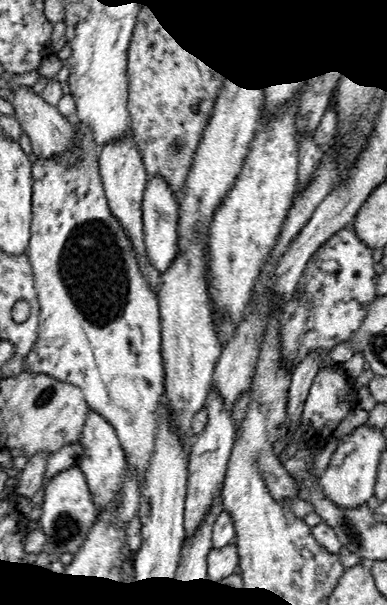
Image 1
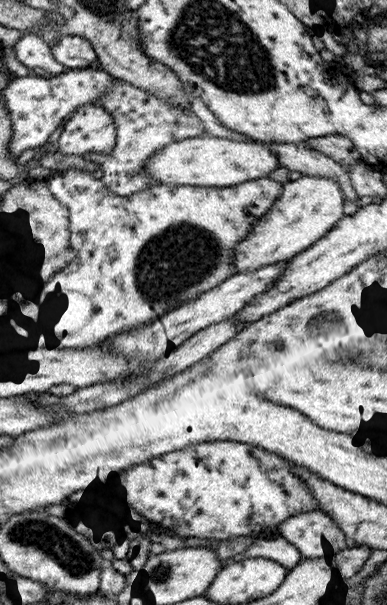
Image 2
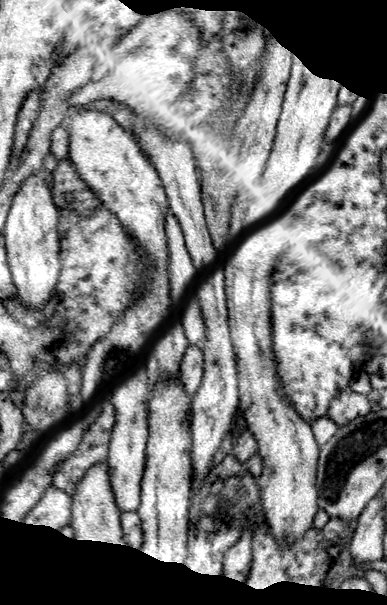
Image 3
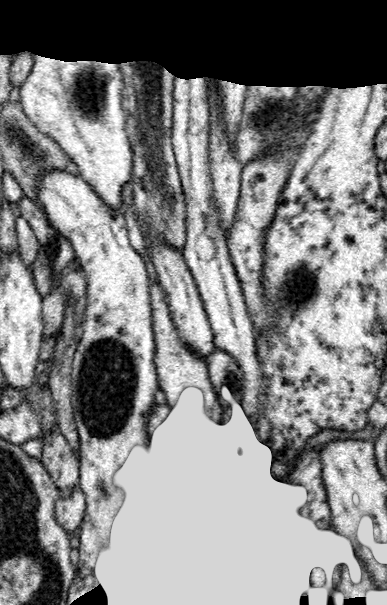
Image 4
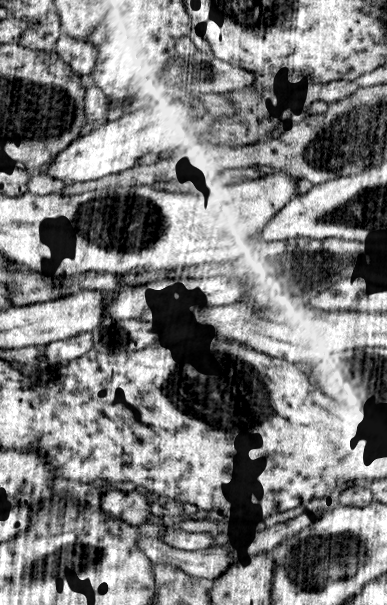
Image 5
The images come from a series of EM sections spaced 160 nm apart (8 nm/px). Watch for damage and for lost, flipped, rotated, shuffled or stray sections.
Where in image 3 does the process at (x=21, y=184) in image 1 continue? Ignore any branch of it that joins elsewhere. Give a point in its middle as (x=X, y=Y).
(x=32, y=256)

